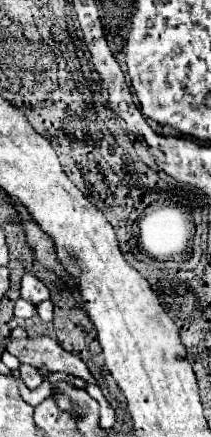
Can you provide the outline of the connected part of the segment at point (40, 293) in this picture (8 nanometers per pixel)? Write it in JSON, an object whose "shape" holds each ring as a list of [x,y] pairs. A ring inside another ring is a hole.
{"shape":[[[25,274],[21,280],[21,298],[37,306],[39,302],[49,298],[49,288],[41,280],[37,280],[35,276]]]}

